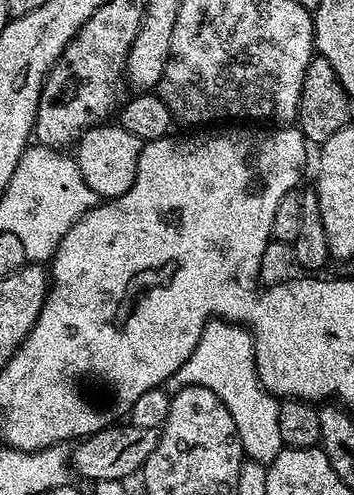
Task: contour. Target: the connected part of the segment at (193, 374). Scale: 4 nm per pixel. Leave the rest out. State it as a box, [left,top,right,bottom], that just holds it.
[182,319,285,466]

